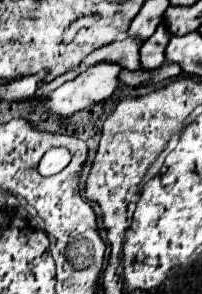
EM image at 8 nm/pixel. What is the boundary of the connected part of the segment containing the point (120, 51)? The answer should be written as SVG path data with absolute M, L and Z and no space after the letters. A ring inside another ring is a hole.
M119 38L95 52L91 52L87 58L81 60L81 64L75 68L75 70L69 70L65 72L63 76L55 78L51 84L41 84L37 94L33 96L35 100L47 100L51 96L51 92L55 88L59 88L61 84L73 80L75 76L79 76L81 72L85 72L87 68L95 66L95 64L101 64L101 62L111 62L111 64L119 64L121 68L125 70L137 70L139 68L139 48L141 44L137 40L131 40L131 38Z

